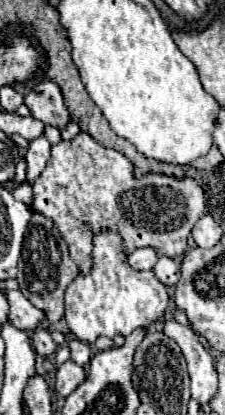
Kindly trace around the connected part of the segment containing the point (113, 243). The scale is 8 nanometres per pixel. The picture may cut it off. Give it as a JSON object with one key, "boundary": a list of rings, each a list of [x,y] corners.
{"boundary":[[[96,234],[94,266],[86,276],[76,276],[76,280],[66,288],[64,318],[78,340],[94,344],[98,336],[128,336],[136,328],[154,324],[166,314],[168,300],[166,286],[154,276],[152,270],[144,274],[128,270],[126,256],[120,250],[120,238],[116,238],[116,234]]]}

